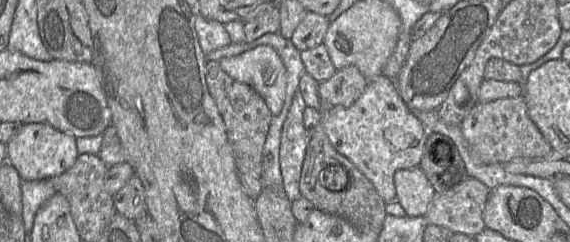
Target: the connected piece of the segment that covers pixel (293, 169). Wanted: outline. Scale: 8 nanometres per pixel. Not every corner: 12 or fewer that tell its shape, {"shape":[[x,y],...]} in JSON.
{"shape":[[297,91],[281,131],[279,162],[286,198],[301,198],[310,137]]}

